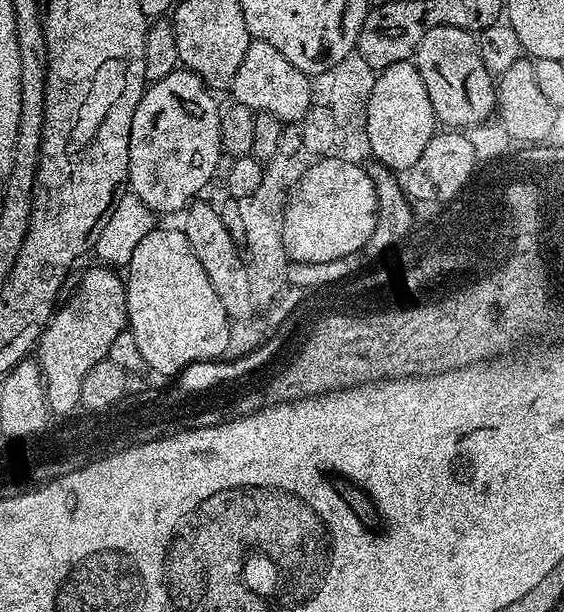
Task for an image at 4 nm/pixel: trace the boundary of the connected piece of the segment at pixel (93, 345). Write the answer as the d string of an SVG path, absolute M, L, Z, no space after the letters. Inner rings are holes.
M97 267L81 278L80 289L69 298L68 305L57 307L38 341L38 360L48 373L49 400L60 412L72 407L84 371L107 360L114 338L128 328L128 289L121 273L115 267Z

